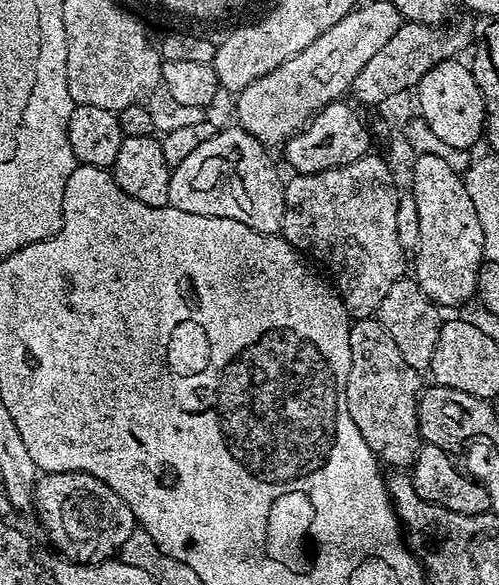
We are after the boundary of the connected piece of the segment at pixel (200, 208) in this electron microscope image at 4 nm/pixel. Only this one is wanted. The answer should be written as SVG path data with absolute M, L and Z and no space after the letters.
M239 127L221 128L210 139L206 139L202 147L197 147L185 161L178 163L172 169L168 204L178 211L190 211L190 215L238 219L238 223L246 223L246 227L259 233L279 234L286 181L285 178L280 178L280 173L276 170L276 165L268 153L271 152L246 130Z

